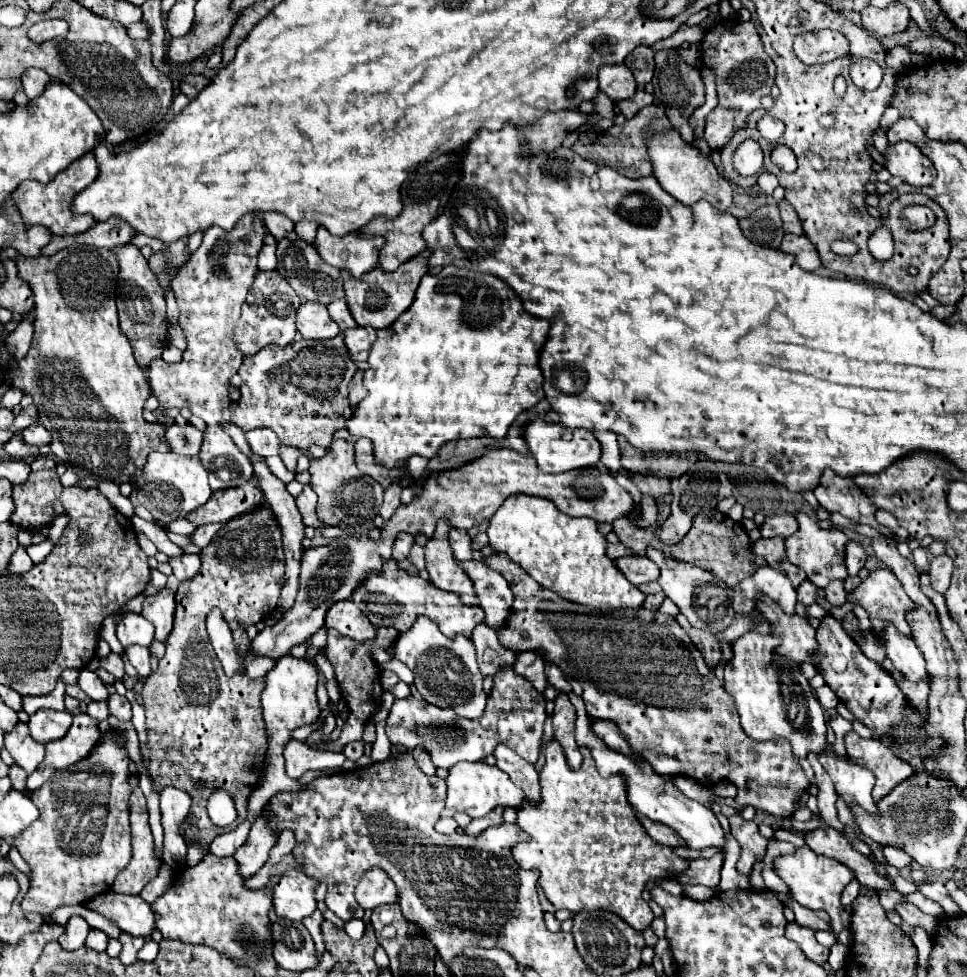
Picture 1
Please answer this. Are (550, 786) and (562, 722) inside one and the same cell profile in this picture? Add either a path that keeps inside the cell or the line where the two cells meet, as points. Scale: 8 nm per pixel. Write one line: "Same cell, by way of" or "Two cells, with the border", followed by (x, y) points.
Two cells, with the border (554, 737), (563, 745), (565, 756), (567, 757), (567, 762), (573, 770), (578, 770), (581, 767), (582, 750)

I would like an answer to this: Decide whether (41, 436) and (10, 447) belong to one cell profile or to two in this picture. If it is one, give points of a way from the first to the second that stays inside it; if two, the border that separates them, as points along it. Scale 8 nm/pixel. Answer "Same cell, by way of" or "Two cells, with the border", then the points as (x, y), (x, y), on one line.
Two cells, with the border (20, 434), (25, 444), (28, 444), (29, 446), (39, 447)

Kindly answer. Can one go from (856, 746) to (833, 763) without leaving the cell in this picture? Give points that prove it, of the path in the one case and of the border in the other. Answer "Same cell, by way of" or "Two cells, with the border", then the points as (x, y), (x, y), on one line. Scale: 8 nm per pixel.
Two cells, with the border (846, 755), (849, 755), (856, 763), (862, 764), (865, 768), (871, 770), (875, 775), (876, 782), (872, 791), (872, 797), (876, 801)

